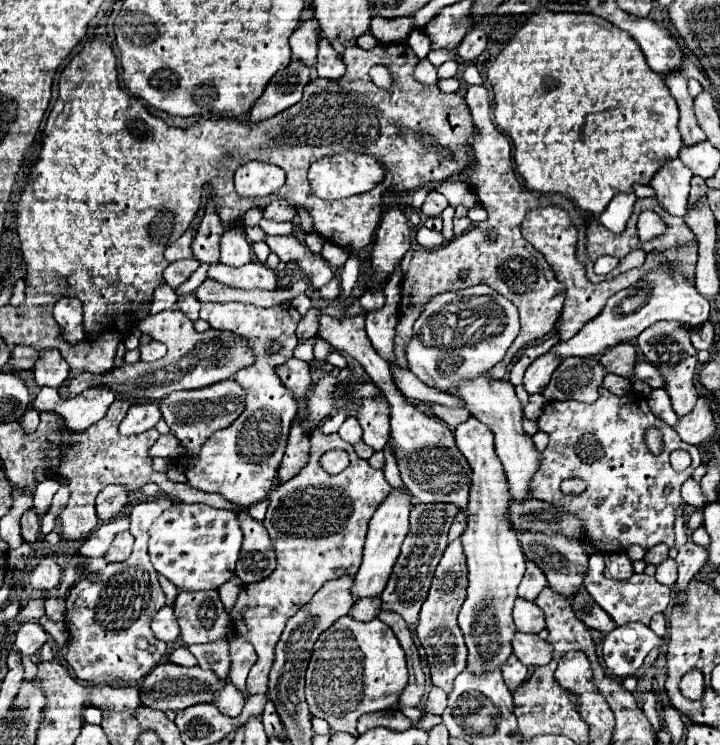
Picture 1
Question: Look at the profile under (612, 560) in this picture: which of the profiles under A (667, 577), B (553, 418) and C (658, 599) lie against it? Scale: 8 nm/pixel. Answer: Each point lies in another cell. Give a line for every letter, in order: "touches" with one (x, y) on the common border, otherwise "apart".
A: apart
B: touches (613, 552)
C: touches (610, 577)

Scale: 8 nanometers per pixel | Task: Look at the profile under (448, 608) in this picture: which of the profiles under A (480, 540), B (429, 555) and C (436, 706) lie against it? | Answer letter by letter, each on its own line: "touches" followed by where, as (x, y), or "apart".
A: touches (463, 602)
B: touches (431, 582)
C: touches (440, 688)

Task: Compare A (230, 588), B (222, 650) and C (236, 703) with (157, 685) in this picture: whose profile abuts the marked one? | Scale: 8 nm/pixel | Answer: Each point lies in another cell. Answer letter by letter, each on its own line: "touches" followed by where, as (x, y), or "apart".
A: apart
B: touches (213, 673)
C: touches (217, 690)

